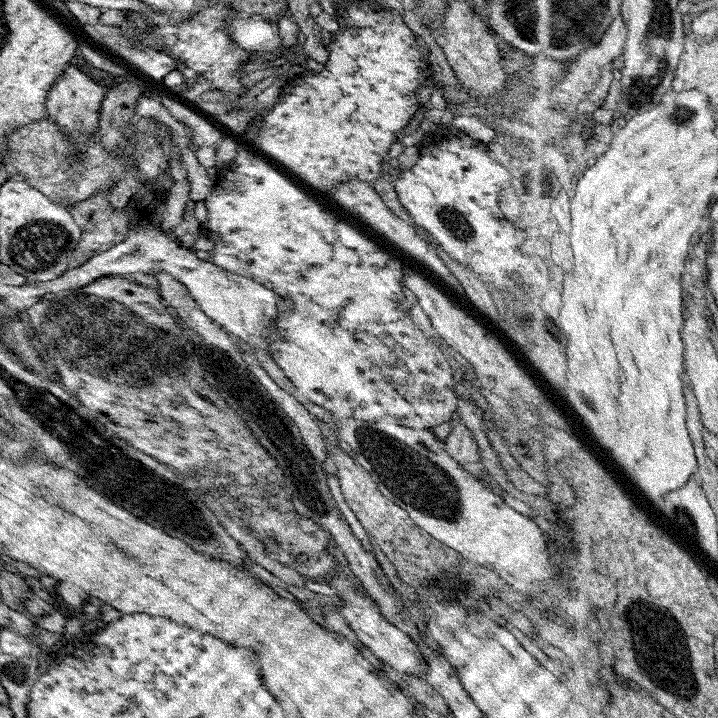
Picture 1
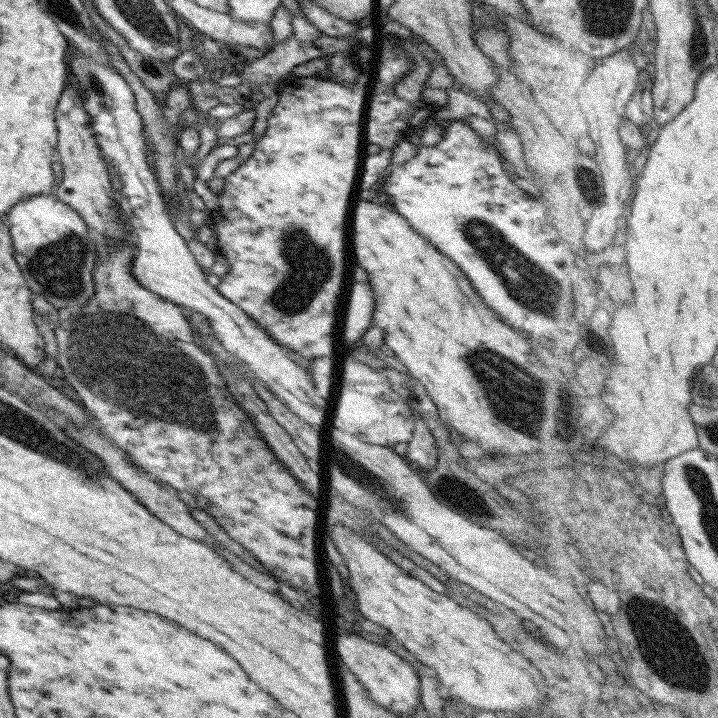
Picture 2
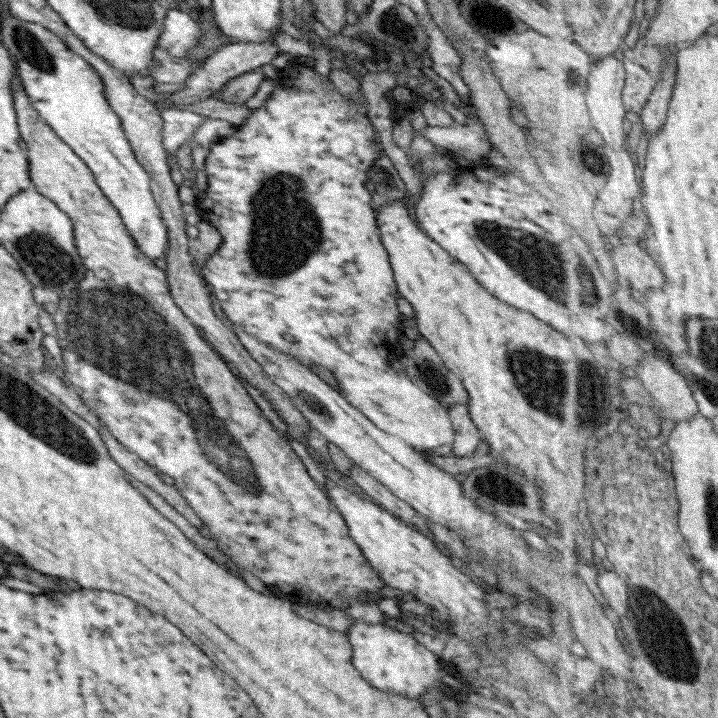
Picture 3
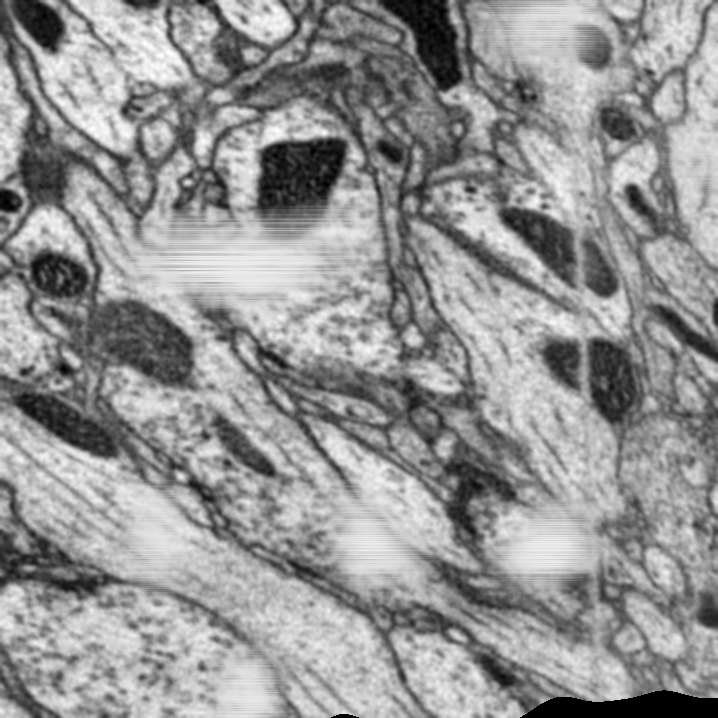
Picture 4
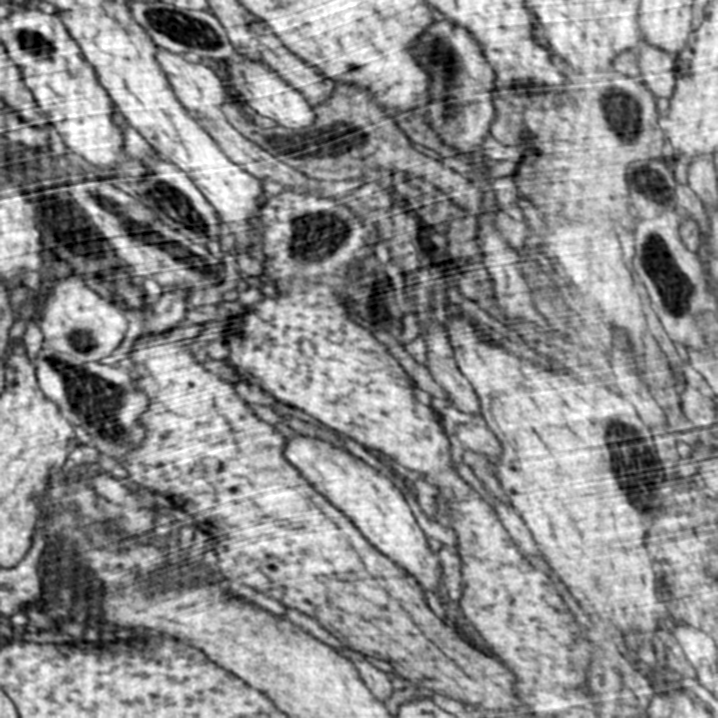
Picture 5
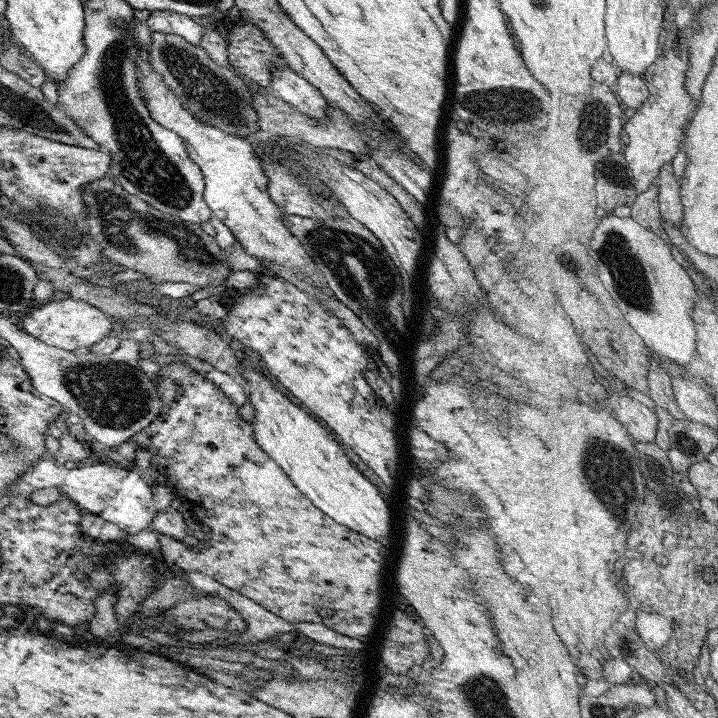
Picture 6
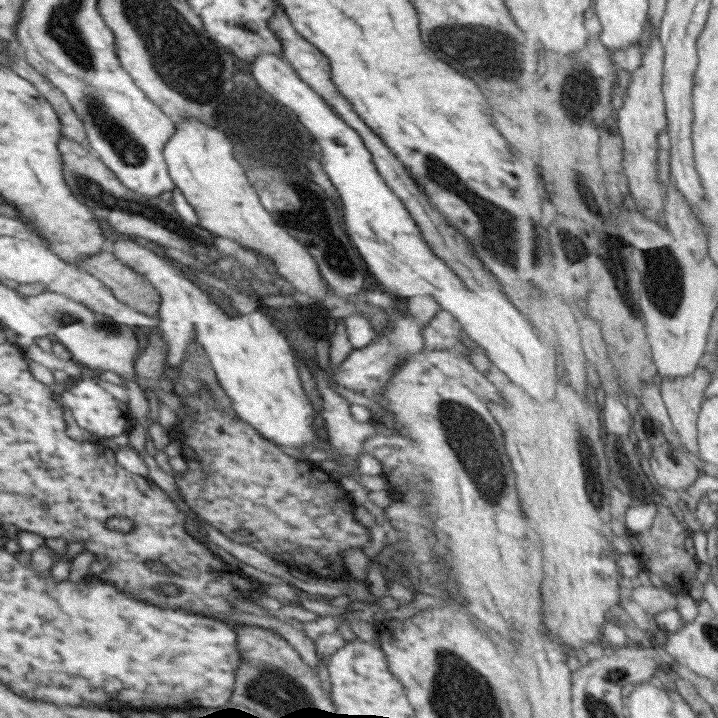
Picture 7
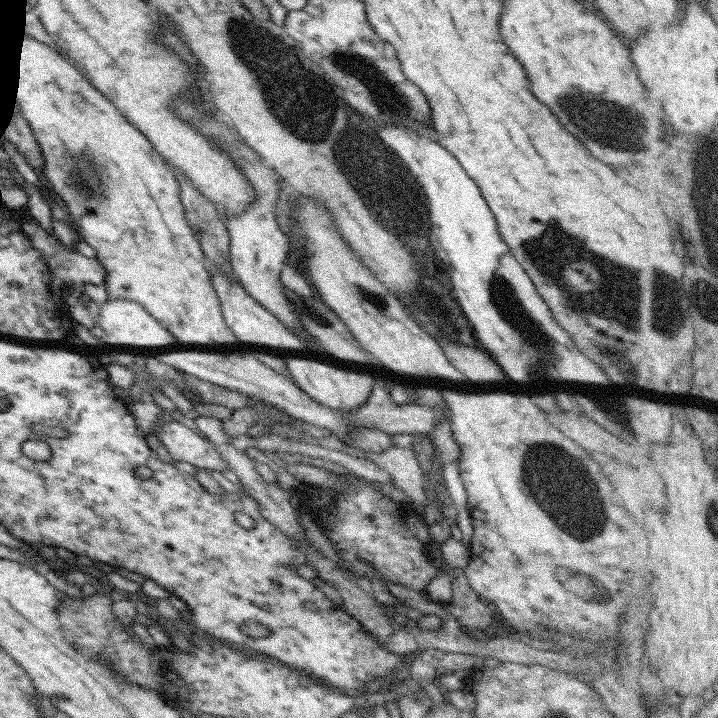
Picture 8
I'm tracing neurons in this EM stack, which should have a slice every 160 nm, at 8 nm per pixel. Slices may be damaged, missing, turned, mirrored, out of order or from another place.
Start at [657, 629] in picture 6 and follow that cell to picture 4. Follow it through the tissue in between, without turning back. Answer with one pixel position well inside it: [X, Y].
[666, 572]

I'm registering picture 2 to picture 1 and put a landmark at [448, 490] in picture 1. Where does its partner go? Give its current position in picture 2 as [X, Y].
[416, 502]

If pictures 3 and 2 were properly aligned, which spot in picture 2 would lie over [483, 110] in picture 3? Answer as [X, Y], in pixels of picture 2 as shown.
[486, 126]

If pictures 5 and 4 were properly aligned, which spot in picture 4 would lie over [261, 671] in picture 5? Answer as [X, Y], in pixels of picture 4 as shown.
[252, 639]

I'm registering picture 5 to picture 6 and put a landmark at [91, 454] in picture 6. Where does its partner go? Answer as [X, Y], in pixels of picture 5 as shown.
[104, 483]

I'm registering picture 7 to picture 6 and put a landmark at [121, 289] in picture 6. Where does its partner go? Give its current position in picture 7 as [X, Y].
[73, 221]

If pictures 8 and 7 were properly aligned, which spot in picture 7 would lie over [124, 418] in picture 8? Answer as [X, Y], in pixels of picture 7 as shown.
[47, 386]

